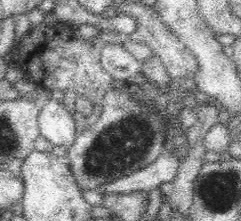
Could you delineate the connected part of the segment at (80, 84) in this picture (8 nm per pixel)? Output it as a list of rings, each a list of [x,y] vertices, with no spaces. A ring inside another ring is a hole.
[[[62,22],[60,24],[42,24],[40,28],[30,28],[22,38],[18,38],[22,42],[22,48],[18,50],[18,60],[16,64],[20,64],[26,72],[28,78],[32,78],[38,86],[54,92],[54,90],[64,90],[64,108],[68,110],[68,114],[74,118],[76,122],[76,130],[82,132],[84,128],[94,126],[104,110],[104,100],[108,96],[108,92],[112,92],[112,84],[114,78],[110,78],[100,62],[100,50],[102,50],[102,40],[100,36],[92,38],[92,40],[82,40],[74,34],[76,28],[68,28]],[[78,96],[86,96],[92,102],[92,114],[90,116],[82,116],[76,112],[76,98]]]

